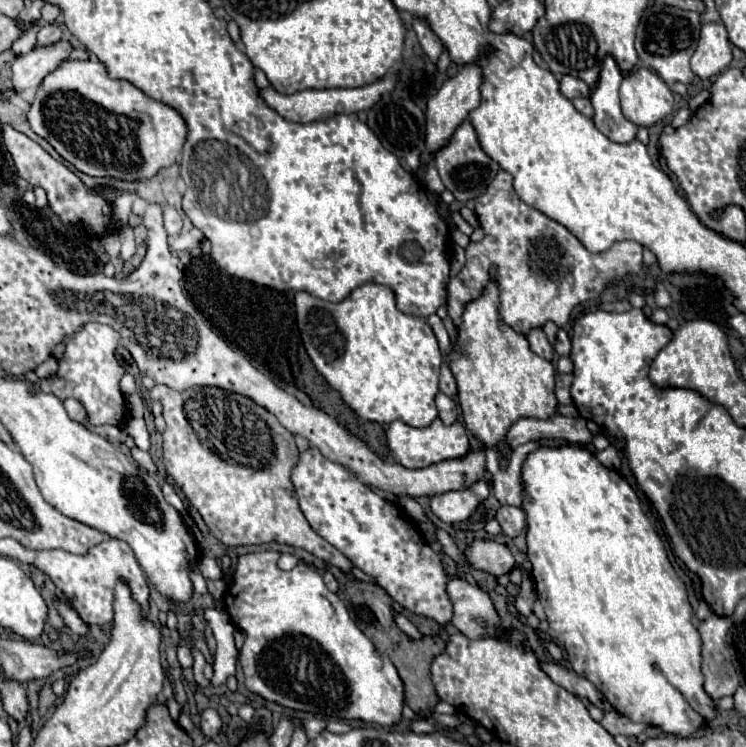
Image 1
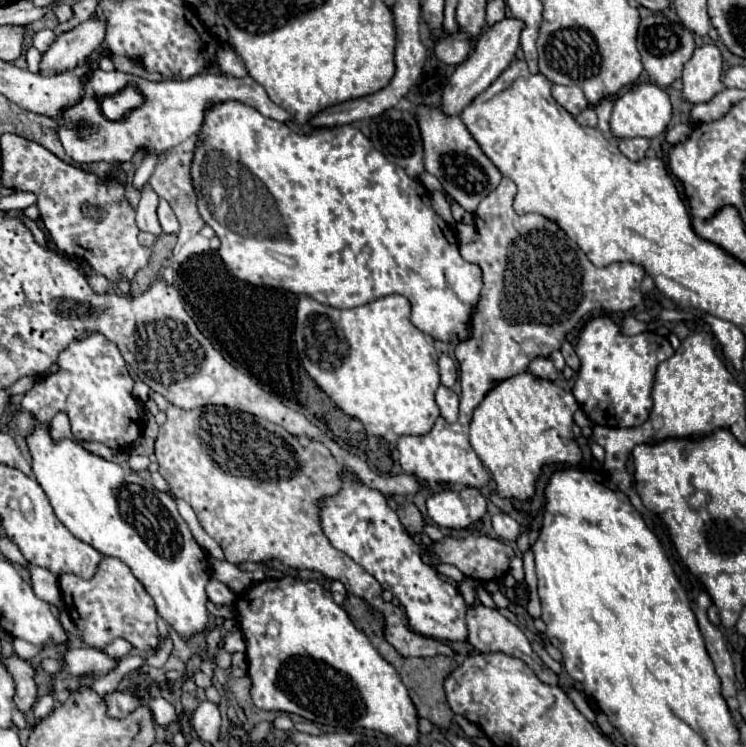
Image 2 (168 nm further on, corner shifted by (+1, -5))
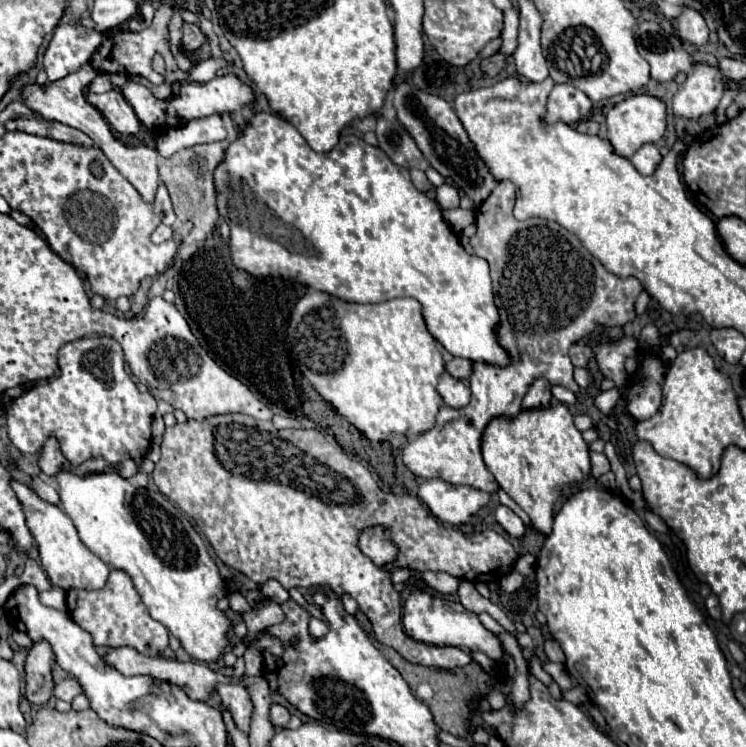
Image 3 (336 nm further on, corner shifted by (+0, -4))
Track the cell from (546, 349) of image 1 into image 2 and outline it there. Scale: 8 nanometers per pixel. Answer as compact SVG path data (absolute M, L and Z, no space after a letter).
M535 358L531 362L531 366L529 366L529 372L533 376L537 376L537 378L551 380L551 382L555 382L559 378L559 372L555 370L555 366L553 366L553 362L549 358Z

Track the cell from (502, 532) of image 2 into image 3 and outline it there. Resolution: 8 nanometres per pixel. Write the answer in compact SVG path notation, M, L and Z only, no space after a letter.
M498 505L496 511L494 511L494 517L496 517L496 521L502 525L502 529L504 529L510 537L522 537L522 535L524 535L526 527L524 527L522 519L520 519L514 511L510 511L508 507Z

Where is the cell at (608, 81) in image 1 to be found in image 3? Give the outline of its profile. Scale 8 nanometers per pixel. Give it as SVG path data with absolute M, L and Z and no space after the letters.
M652 143L642 145L642 147L638 149L638 153L634 153L634 155L630 157L632 165L634 165L642 175L650 175L650 173L654 173L656 165L660 163L660 159L662 159L662 157L660 157L658 149L656 149Z

